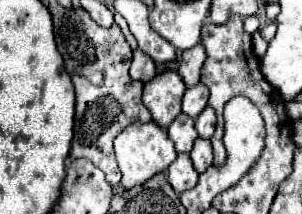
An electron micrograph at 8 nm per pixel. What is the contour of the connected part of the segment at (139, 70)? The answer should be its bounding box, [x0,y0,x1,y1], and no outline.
[129,49,157,83]

